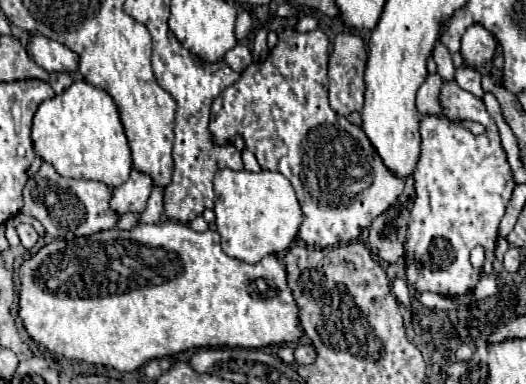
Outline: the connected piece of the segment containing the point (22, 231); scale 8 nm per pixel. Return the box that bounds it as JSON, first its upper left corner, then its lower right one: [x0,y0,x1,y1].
[16,223,38,249]

